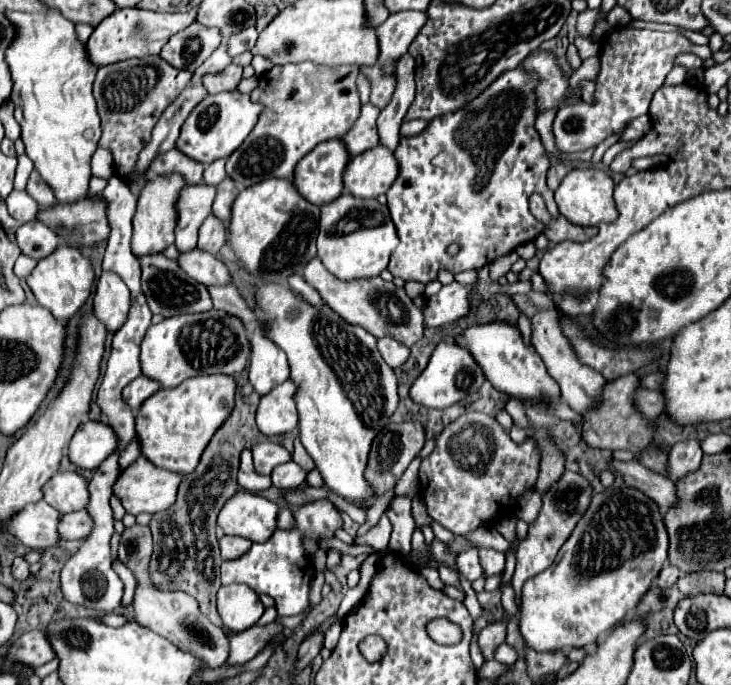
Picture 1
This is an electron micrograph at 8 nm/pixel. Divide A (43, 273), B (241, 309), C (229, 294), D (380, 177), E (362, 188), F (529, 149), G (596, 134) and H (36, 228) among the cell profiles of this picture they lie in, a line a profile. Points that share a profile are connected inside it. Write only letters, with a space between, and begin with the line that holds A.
A
B C
D E
F
G
H

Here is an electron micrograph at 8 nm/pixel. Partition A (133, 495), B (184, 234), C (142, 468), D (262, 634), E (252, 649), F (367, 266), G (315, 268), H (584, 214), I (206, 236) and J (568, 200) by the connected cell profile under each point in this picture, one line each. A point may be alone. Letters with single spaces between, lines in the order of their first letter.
A C
B
D E
F
G
H J
I

